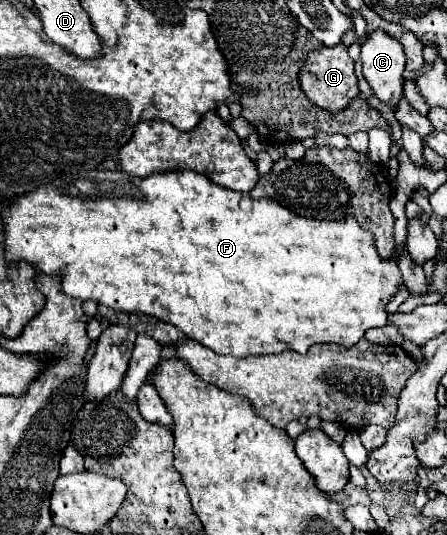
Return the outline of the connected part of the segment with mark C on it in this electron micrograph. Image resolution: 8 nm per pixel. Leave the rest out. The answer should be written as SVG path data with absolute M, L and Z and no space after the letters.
M370 32L362 44L360 60L362 74L372 86L374 94L380 100L396 106L402 100L406 64L402 44L398 44L388 32Z

